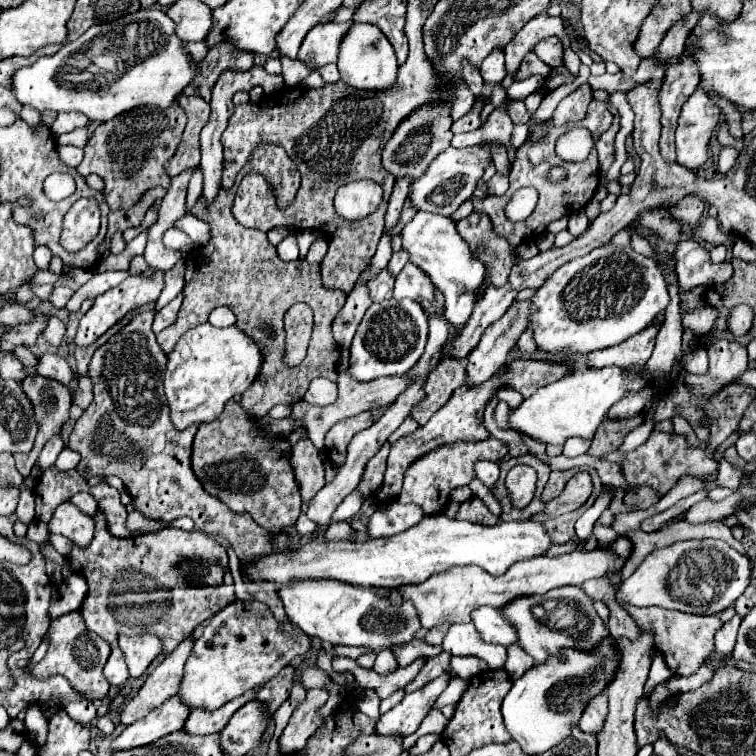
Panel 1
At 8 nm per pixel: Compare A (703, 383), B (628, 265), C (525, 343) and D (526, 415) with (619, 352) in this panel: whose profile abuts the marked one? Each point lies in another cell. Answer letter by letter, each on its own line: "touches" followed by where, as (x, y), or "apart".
A: apart
B: touches (621, 341)
C: apart
D: touches (617, 366)

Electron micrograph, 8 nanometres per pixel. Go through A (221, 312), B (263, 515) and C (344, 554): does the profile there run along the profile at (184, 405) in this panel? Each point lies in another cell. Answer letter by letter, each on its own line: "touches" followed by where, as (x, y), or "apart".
A: touches (220, 327)
B: touches (219, 414)
C: apart

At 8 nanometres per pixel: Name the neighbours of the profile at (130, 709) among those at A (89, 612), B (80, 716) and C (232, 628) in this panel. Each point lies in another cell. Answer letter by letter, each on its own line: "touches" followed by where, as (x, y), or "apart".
A: touches (181, 641)
B: apart
C: touches (184, 666)

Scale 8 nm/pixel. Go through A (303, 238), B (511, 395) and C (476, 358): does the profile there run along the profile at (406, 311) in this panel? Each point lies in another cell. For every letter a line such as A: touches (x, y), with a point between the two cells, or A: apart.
A: apart
B: apart
C: apart

